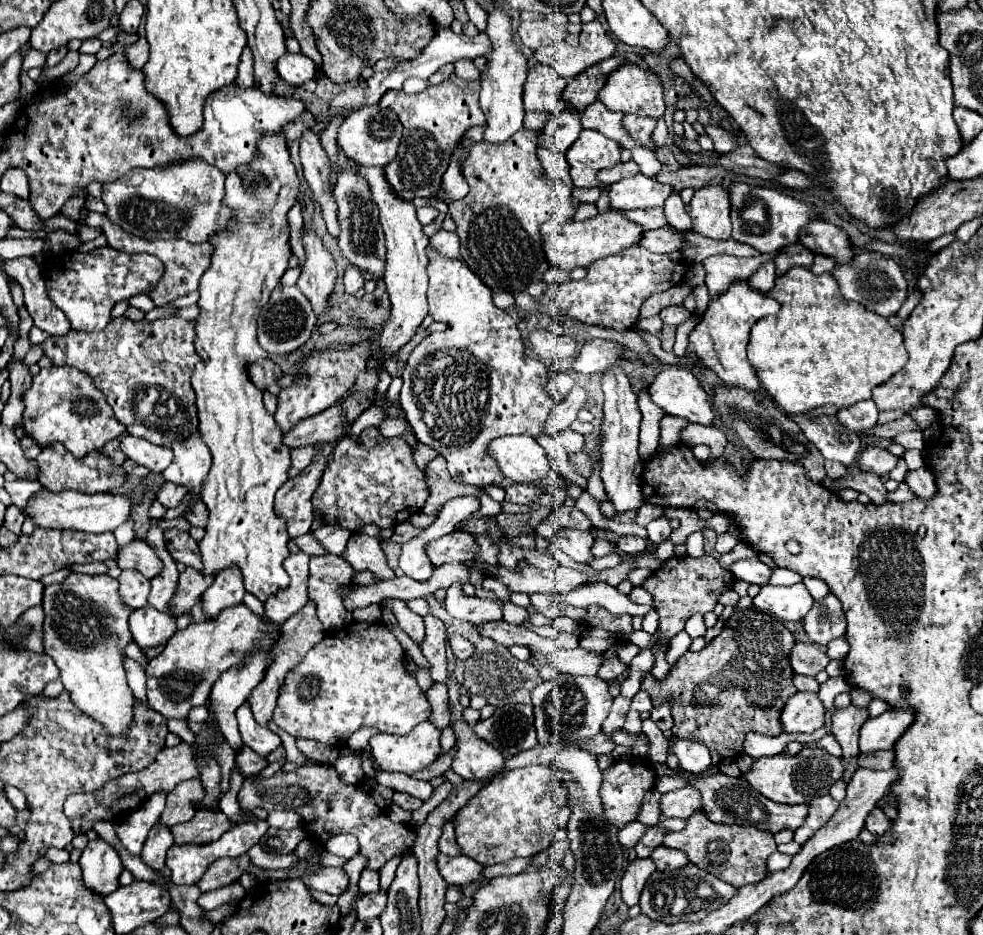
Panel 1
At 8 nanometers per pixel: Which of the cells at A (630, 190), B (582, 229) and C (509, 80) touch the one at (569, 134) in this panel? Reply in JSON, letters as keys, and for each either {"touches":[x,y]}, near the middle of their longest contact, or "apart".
{"A":"apart","B":"apart","C":"apart"}

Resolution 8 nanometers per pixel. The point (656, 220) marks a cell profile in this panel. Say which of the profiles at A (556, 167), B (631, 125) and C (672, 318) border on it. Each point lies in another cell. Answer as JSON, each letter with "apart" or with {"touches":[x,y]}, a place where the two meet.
{"A":"apart","B":"apart","C":"apart"}

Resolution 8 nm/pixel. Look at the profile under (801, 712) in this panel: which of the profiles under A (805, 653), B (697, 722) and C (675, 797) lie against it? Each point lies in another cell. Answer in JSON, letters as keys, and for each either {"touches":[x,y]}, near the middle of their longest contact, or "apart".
{"A":"apart","B":{"touches":[781,711]},"C":"apart"}

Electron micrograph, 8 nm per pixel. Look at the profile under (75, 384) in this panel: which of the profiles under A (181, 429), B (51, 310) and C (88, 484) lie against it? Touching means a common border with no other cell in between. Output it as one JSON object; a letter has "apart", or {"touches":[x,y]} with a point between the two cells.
{"A":{"touches":[97,390]},"B":"apart","C":{"touches":[68,450]}}

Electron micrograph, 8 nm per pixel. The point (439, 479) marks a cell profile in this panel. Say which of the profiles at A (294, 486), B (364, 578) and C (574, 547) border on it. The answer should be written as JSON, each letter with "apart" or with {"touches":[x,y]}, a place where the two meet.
{"A":"apart","B":"apart","C":"apart"}

